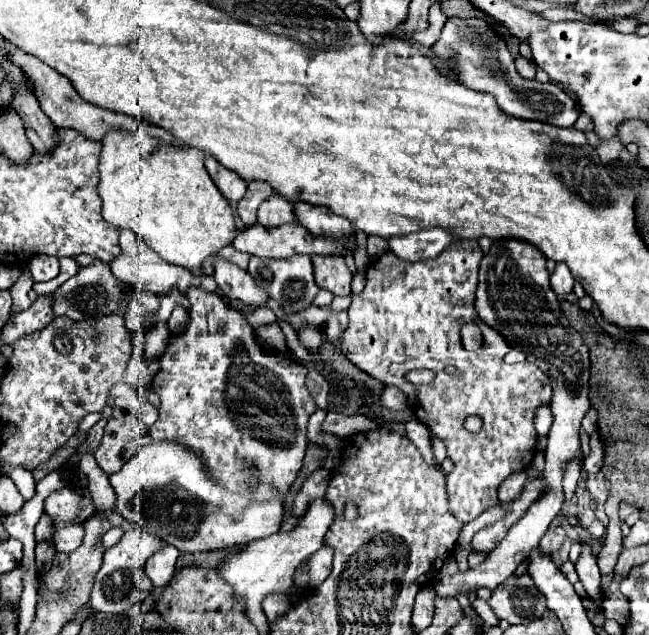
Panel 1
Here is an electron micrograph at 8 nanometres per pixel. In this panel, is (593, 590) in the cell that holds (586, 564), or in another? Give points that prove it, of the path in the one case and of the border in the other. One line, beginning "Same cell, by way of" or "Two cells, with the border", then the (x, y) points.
Same cell, by way of (589, 581)

